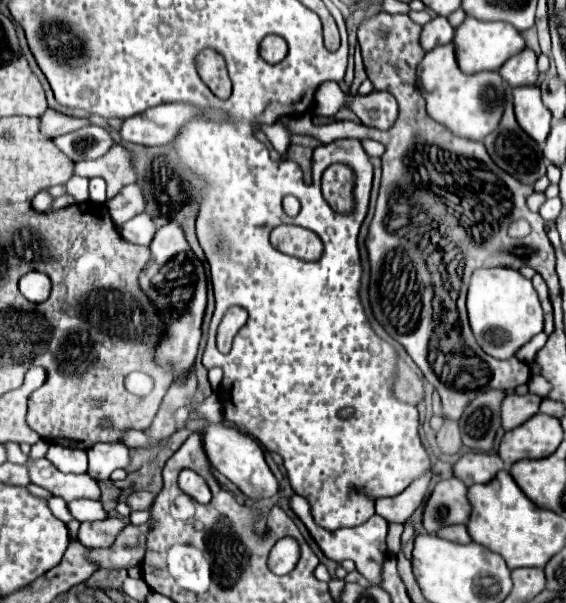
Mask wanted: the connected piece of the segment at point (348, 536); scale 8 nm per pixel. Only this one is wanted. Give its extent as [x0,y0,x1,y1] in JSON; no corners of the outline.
[290,494,388,586]

